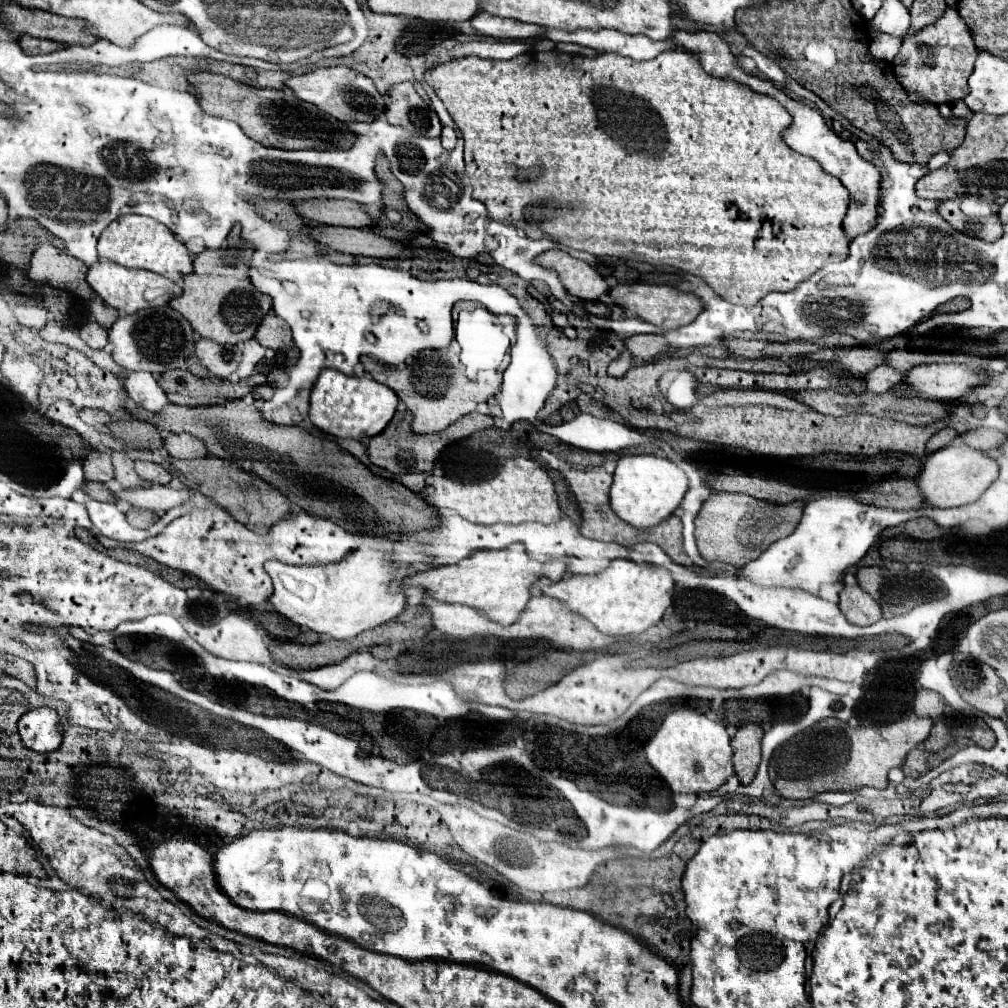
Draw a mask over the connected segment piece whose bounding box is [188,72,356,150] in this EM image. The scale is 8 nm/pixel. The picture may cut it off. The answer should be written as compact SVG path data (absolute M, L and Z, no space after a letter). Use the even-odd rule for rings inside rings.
M196 72L188 74L188 82L196 88L200 104L206 114L234 120L246 136L260 142L262 146L282 148L282 150L328 150L328 148L350 148L356 140L356 134L350 132L350 126L336 120L334 116L322 112L314 104L302 102L294 96L292 90L270 90L270 88L252 88L228 76Z

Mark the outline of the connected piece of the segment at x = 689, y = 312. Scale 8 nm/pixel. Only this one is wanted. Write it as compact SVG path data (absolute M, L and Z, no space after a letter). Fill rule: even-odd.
M622 284L610 290L610 296L620 304L624 310L630 310L638 314L642 320L656 324L660 328L678 328L686 326L696 320L696 316L704 310L702 300L696 294L680 292L674 286L664 286L664 284Z

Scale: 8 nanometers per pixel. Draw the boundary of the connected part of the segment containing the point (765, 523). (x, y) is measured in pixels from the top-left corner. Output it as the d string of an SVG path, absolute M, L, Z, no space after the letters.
M712 492L696 516L696 542L706 560L720 560L742 568L758 554L762 554L774 540L788 536L798 526L806 502L792 500L788 504L774 504L752 498L748 494Z

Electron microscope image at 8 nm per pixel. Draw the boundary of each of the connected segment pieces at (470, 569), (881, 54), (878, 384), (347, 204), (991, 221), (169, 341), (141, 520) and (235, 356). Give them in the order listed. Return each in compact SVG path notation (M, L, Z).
M516 542L502 550L478 550L472 556L460 560L452 566L436 566L426 572L404 578L404 586L424 586L436 600L440 602L458 602L466 606L474 606L486 612L492 620L500 624L512 624L524 612L530 600L530 588L540 576L548 576L550 580L562 580L566 574L564 562L536 562L528 556L526 548Z
M878 34L872 42L870 42L870 54L874 58L880 58L880 60L892 60L900 48L900 38L896 36L890 36L890 34Z
M882 364L882 366L874 368L874 370L870 370L864 378L868 382L868 390L872 390L876 394L882 394L882 392L892 390L896 384L900 384L906 378L906 374L894 370L888 364Z
M304 200L296 204L296 210L310 222L318 222L320 226L342 226L342 228L370 228L374 224L374 218L364 212L364 208L358 202L352 200Z
M958 196L940 202L940 214L944 220L948 220L958 232L982 240L998 240L998 236L1002 236L1002 224L996 212L998 204L984 196Z
M164 306L162 310L140 310L136 314L120 316L108 332L114 360L128 372L146 370L152 374L164 374L168 370L186 368L188 356L194 352L194 330L190 322L174 308Z
M128 508L126 518L136 528L148 528L148 526L152 526L152 524L156 524L160 520L158 512L150 512L150 510L144 510L144 508Z
M200 338L196 342L196 356L210 370L212 376L228 378L238 370L242 360L242 350L238 346L226 346L208 338Z

